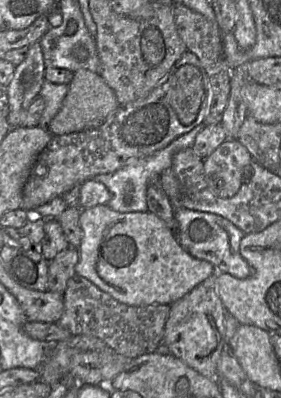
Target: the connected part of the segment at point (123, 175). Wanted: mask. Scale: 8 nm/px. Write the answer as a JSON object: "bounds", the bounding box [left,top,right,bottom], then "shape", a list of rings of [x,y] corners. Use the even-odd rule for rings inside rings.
{"bounds":[93,123,205,213],"shape":[[[201,123],[190,132],[178,137],[167,147],[155,152],[153,155],[128,162],[122,168],[113,173],[95,176],[93,180],[103,183],[112,195],[112,198],[107,204],[108,207],[120,213],[147,212],[147,187],[149,182],[154,177],[160,177],[166,169],[171,168],[174,155],[183,149],[192,147],[196,136],[201,130],[204,129],[204,127],[205,125]],[[125,190],[133,191],[133,199],[130,204],[126,204],[124,201]]]}

